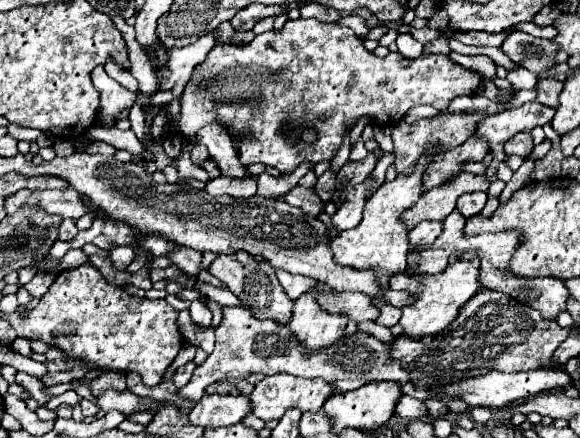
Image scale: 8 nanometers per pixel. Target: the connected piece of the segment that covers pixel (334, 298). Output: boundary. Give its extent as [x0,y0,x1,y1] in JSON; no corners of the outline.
[319,293,379,321]

